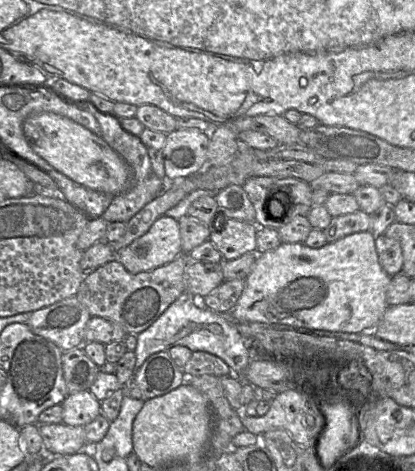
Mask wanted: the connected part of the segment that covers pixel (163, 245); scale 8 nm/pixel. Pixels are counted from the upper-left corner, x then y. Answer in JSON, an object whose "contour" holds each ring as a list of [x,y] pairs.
{"contour":[[[161,216],[141,237],[115,254],[115,258],[131,274],[164,266],[182,253],[179,223]]]}

